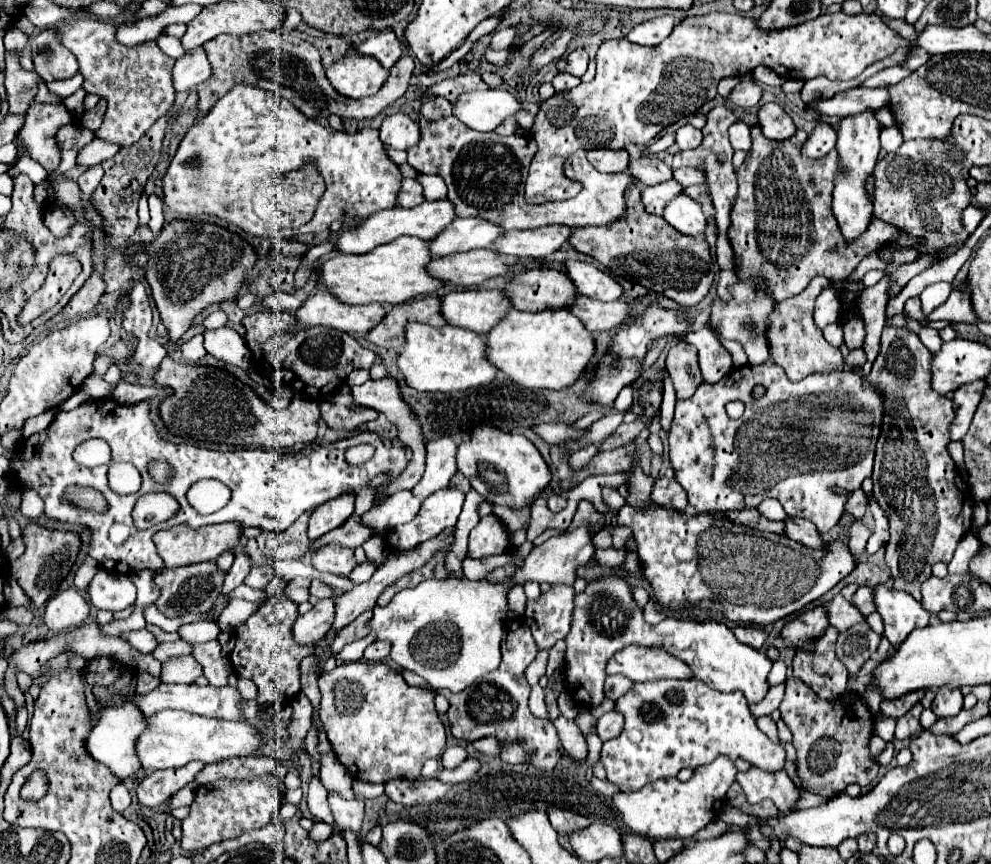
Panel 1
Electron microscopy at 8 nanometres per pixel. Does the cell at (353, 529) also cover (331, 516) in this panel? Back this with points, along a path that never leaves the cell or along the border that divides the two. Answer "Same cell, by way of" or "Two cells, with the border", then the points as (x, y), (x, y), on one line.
Two cells, with the border (311, 543), (319, 540), (329, 531), (342, 527), (353, 514)

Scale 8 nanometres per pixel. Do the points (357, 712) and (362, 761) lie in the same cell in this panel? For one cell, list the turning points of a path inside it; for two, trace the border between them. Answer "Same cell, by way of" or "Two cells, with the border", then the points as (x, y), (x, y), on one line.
Same cell, by way of (370, 752)

